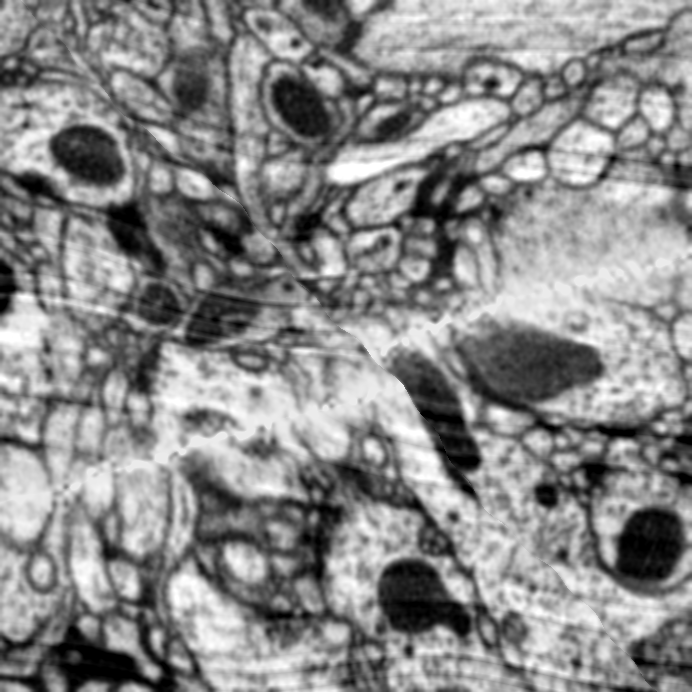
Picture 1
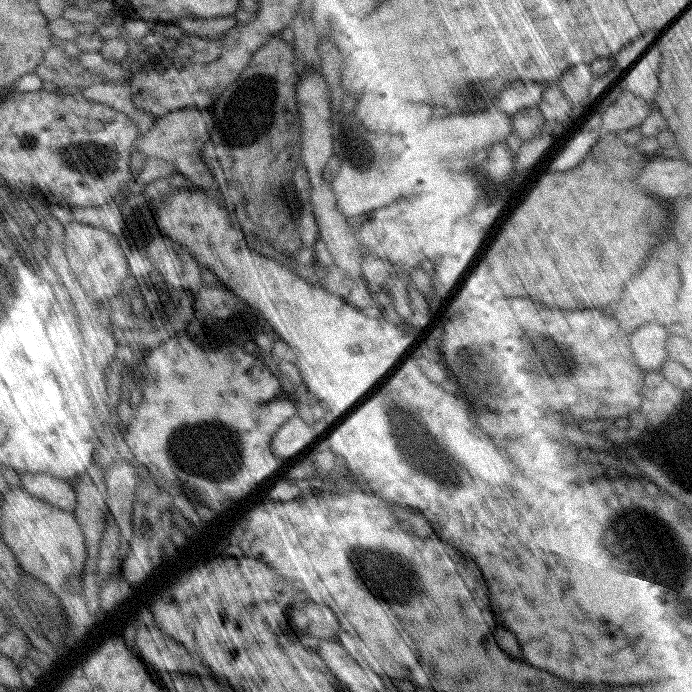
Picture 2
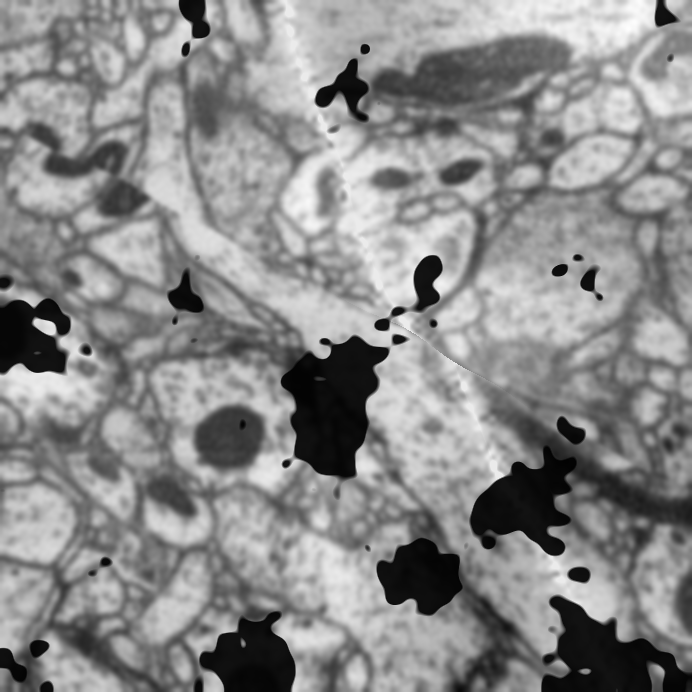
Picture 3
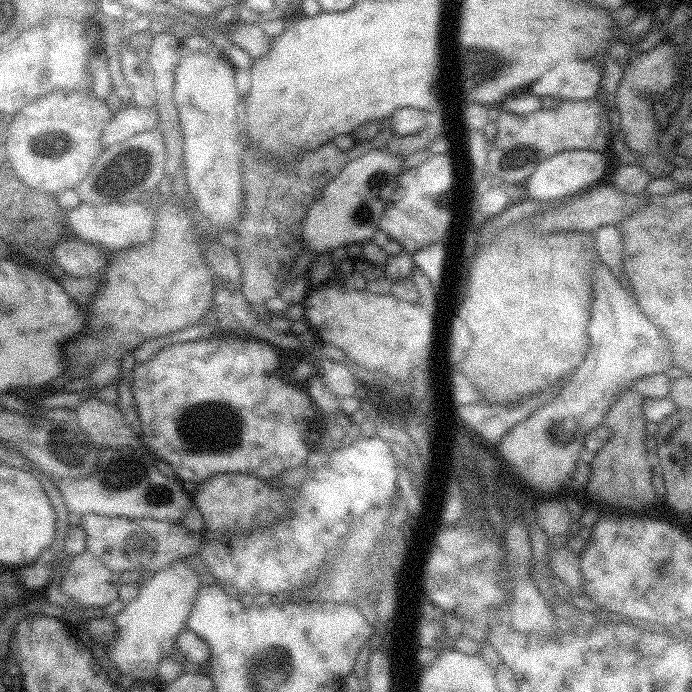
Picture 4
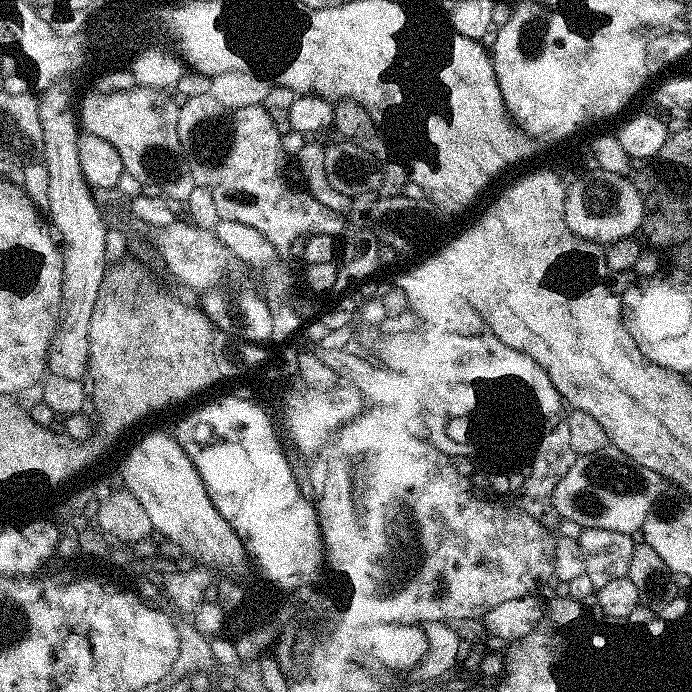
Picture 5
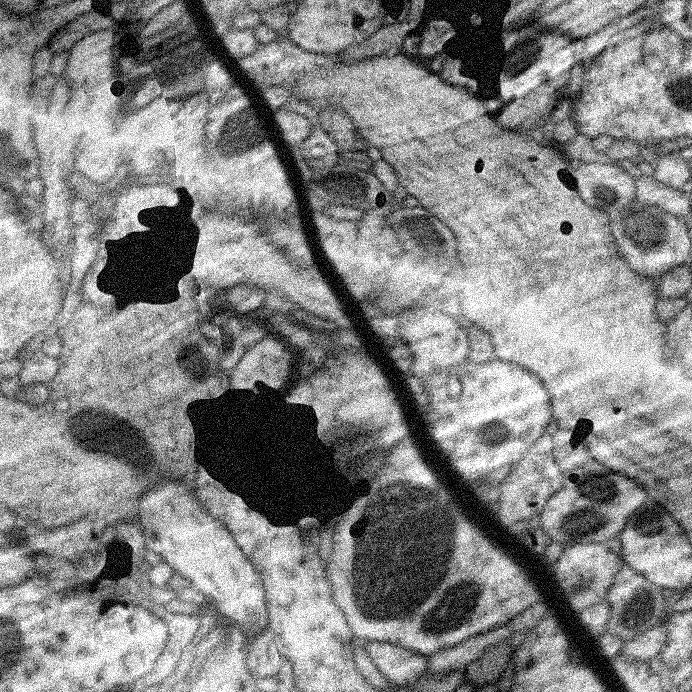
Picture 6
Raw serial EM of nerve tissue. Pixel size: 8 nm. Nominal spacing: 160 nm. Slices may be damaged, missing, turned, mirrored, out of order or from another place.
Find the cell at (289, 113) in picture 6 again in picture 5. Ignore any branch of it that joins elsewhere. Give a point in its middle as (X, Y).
(306, 113)

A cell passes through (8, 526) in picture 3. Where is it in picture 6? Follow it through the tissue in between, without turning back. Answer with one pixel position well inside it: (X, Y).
(654, 545)

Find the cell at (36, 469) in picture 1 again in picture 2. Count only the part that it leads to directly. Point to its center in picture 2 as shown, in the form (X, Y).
(53, 491)

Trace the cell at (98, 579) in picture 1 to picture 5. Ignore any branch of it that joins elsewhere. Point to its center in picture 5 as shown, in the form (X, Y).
(619, 596)

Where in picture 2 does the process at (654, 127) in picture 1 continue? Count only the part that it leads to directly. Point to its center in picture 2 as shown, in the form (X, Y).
(641, 76)

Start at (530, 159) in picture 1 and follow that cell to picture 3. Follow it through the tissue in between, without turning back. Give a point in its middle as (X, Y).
(528, 175)

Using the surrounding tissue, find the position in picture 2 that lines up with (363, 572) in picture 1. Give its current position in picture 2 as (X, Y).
(318, 536)

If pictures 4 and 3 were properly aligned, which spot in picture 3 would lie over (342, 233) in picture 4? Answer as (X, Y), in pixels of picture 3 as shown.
(295, 241)

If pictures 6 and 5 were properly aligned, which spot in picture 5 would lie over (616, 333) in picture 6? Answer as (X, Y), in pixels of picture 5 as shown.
(587, 305)

